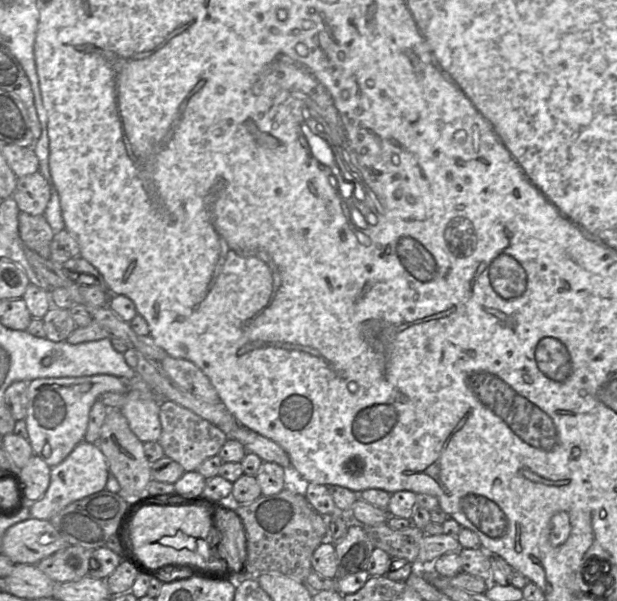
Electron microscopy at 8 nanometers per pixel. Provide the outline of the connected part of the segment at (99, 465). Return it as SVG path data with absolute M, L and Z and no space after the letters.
M81 441L58 465L51 468L50 484L45 494L37 501L27 503L31 518L50 520L66 506L77 500L105 489L108 478L108 463L96 443Z

